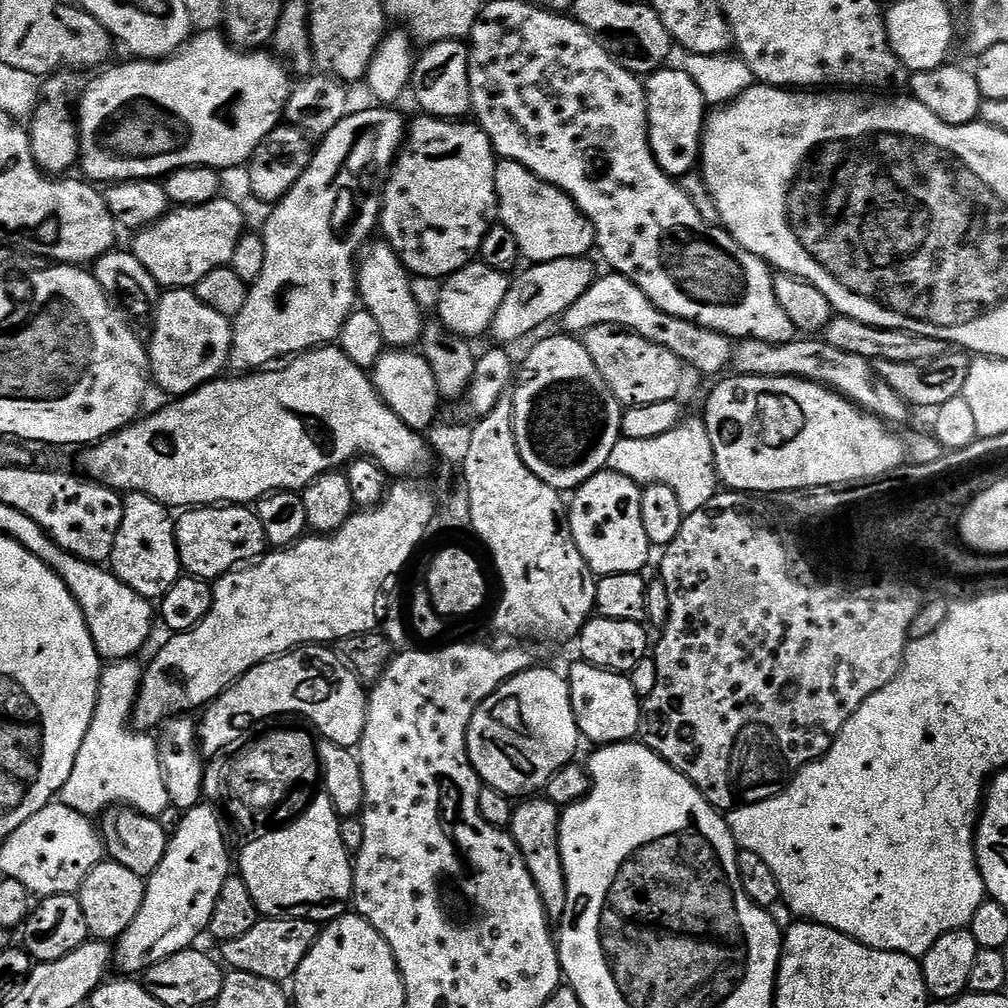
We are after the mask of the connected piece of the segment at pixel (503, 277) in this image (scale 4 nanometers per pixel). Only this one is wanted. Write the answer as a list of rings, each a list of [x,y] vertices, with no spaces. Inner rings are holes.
[[[482,262],[468,264],[439,285],[440,297],[436,300],[436,312],[440,315],[437,316],[439,323],[449,328],[456,336],[465,338],[480,336],[483,332],[484,335],[491,333],[498,306],[502,306],[506,298],[509,283],[510,276],[507,272],[494,270]]]

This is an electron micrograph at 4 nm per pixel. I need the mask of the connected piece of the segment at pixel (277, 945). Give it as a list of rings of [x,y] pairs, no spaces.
[[[261,918],[254,926],[254,930],[242,934],[242,938],[223,941],[225,960],[223,963],[234,972],[245,972],[258,978],[288,982],[296,975],[302,958],[306,958],[306,954],[314,946],[317,935],[317,925],[310,920]]]

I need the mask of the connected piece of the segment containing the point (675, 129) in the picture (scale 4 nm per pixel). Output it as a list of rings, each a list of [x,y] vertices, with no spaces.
[[[665,66],[652,73],[645,81],[645,92],[647,94],[647,118],[648,118],[648,141],[651,144],[651,152],[655,161],[665,174],[678,180],[680,176],[686,175],[699,163],[702,154],[703,129],[706,123],[706,105],[704,95],[694,83],[694,78],[686,74],[683,68],[676,66]]]

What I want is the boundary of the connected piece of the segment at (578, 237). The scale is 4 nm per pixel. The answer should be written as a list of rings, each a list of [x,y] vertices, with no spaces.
[[[501,159],[497,163],[494,182],[499,223],[503,224],[506,230],[510,230],[510,234],[514,234],[514,239],[518,241],[520,247],[521,257],[525,261],[545,264],[562,258],[587,257],[588,251],[596,248],[596,232],[591,222],[583,216],[579,206],[561,188],[547,184],[545,180],[539,180],[530,170],[526,170],[526,166],[506,159]]]

